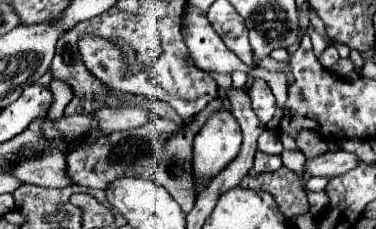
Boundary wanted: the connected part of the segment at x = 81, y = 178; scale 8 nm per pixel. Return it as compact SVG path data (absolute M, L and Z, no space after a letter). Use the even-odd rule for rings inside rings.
M216 98L200 116L194 118L192 124L176 126L170 120L156 120L156 122L148 122L134 130L124 130L118 134L114 132L112 136L100 136L100 140L96 140L96 144L88 144L88 148L72 148L72 152L68 152L68 156L66 156L68 176L72 176L72 180L76 184L88 186L88 188L106 188L116 176L152 178L152 180L158 180L174 196L174 200L180 204L180 208L184 212L190 212L194 206L194 194L192 194L194 182L190 176L174 180L172 168L170 168L170 158L178 156L178 160L182 162L182 170L190 174L192 140L198 134L204 120L208 120L212 110L216 110L220 106L222 106L222 98Z

